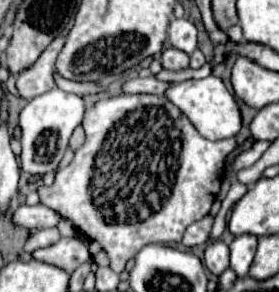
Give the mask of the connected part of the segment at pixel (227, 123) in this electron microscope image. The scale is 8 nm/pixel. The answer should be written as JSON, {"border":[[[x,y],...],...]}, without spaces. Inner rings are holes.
{"border":[[[214,74],[202,80],[186,80],[180,84],[172,84],[166,88],[164,96],[180,108],[180,112],[194,124],[194,128],[208,140],[234,138],[240,130],[240,110],[236,106],[234,96],[228,92],[224,82]]]}

